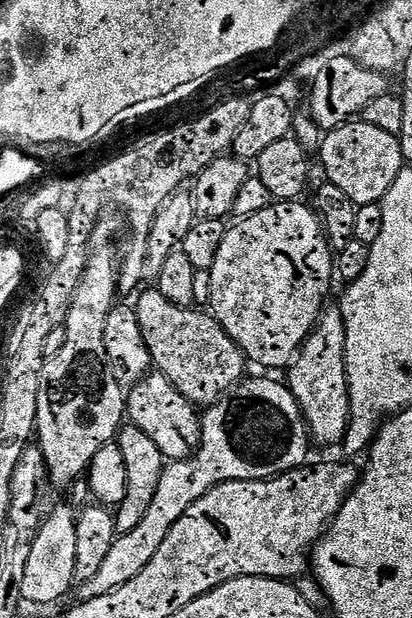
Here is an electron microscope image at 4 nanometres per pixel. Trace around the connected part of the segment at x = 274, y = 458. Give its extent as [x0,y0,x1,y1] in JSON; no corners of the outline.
[78,380,313,600]

